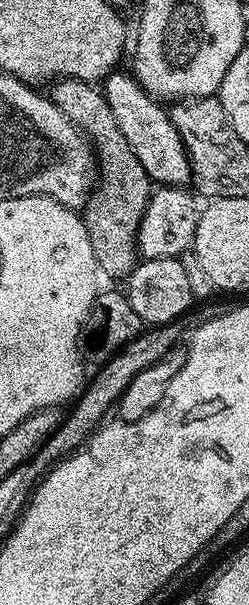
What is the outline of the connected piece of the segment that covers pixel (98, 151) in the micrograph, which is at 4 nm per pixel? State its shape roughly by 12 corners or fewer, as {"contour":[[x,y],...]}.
{"contour":[[100,86],[48,98],[95,145],[83,208],[102,276],[128,280],[151,194]]}

